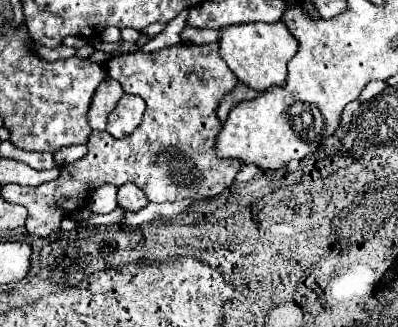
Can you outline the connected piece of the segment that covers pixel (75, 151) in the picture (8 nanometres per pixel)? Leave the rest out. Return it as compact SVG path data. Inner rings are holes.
M81 144L81 146L65 146L61 150L57 150L53 156L55 156L55 166L65 166L69 162L75 162L79 158L83 158L87 154L87 146Z

